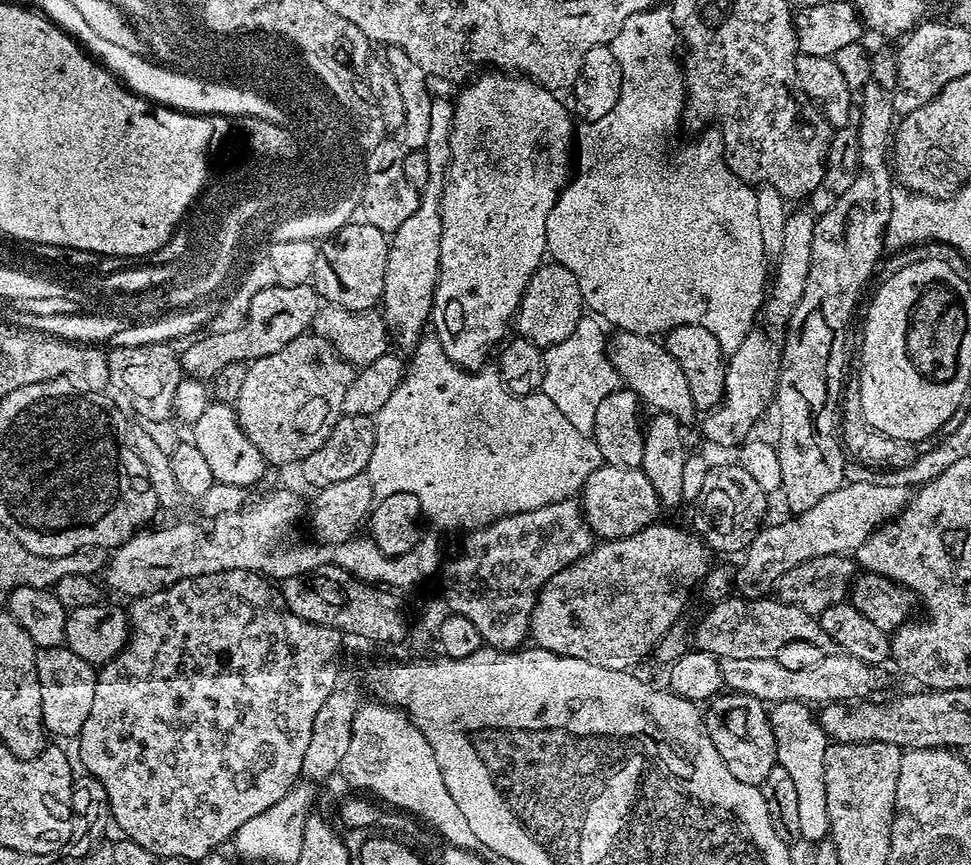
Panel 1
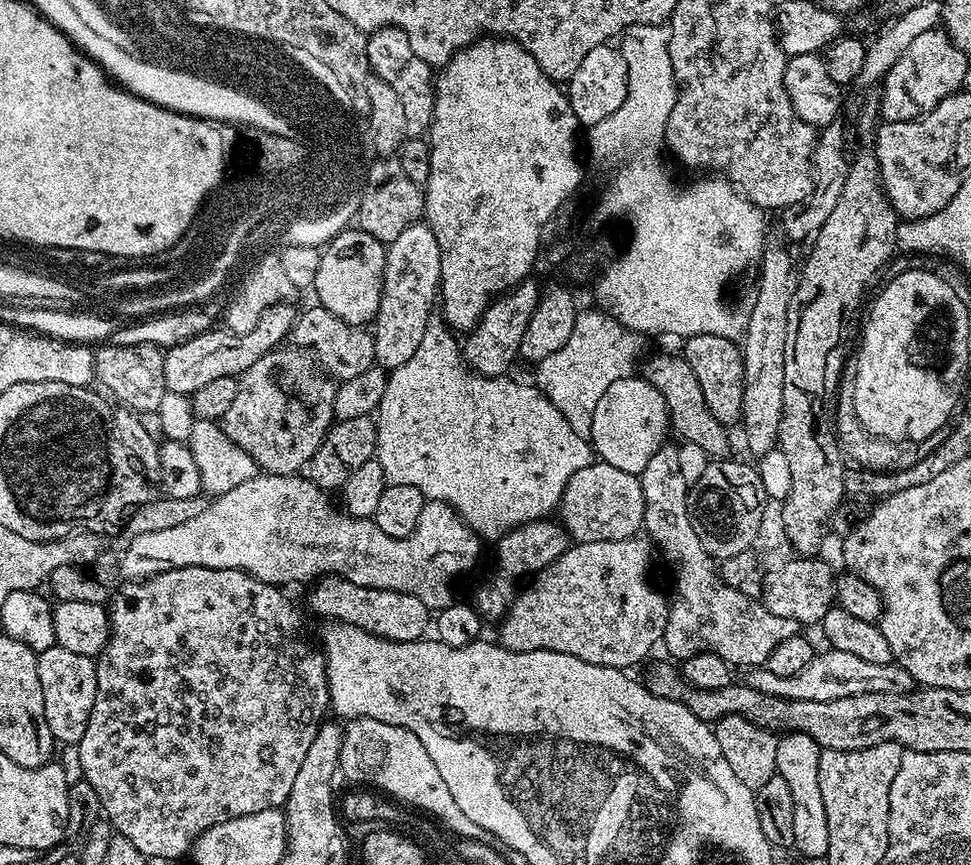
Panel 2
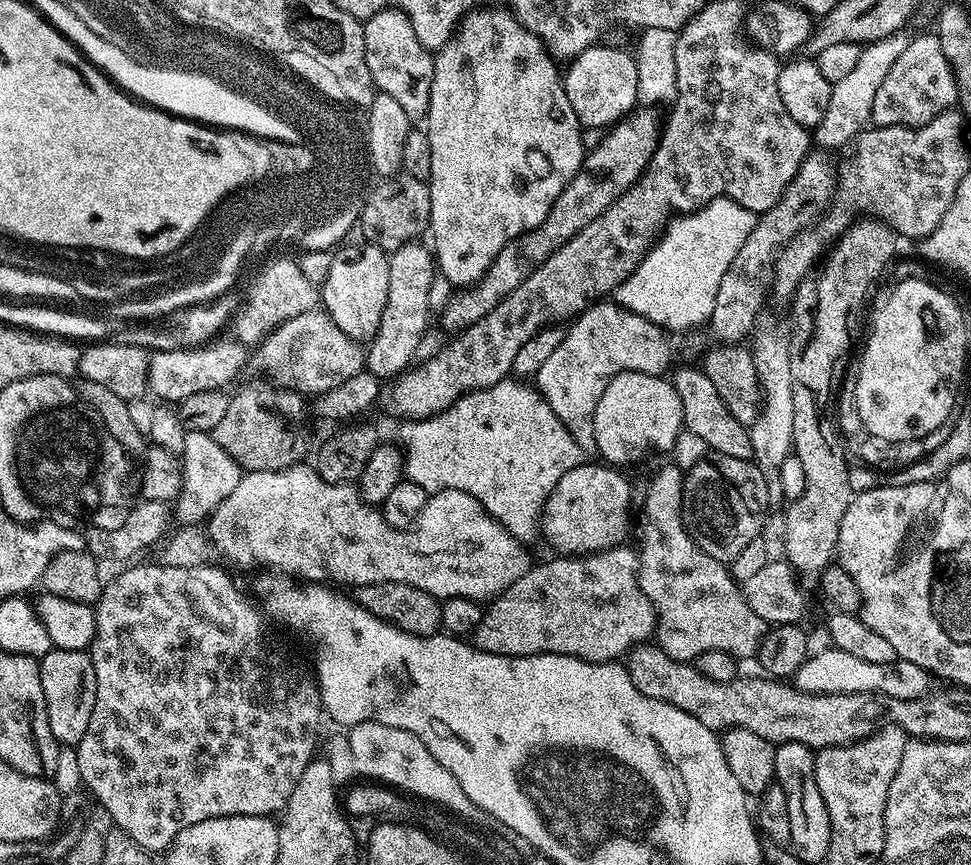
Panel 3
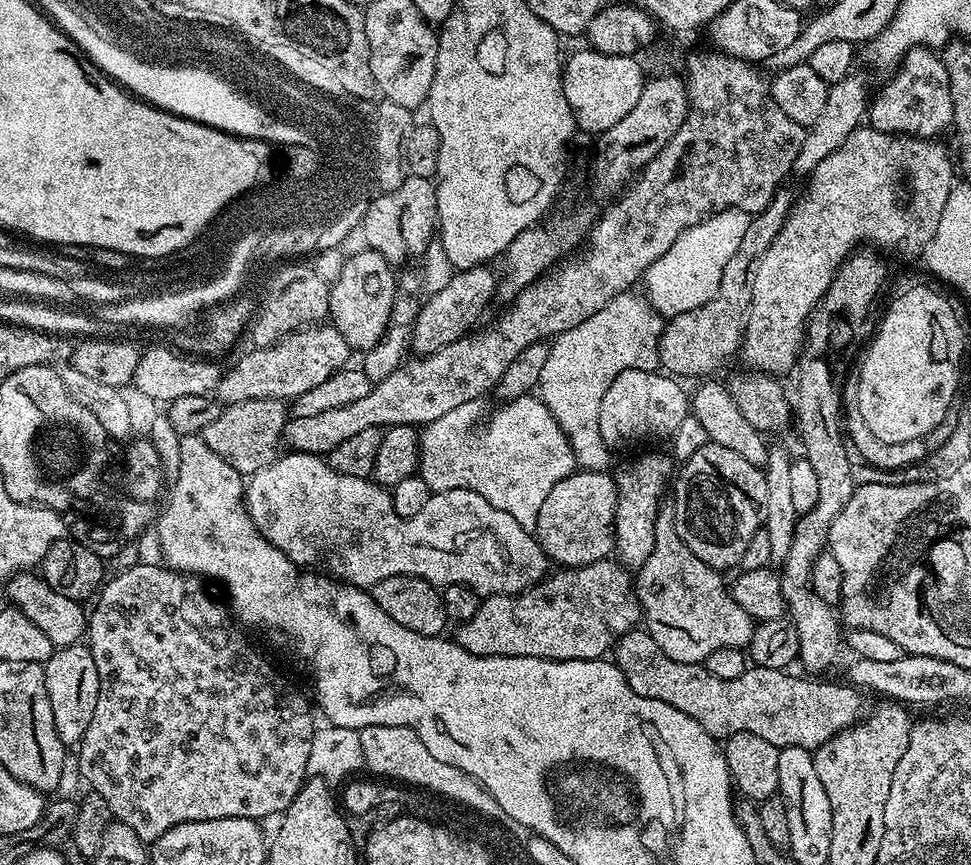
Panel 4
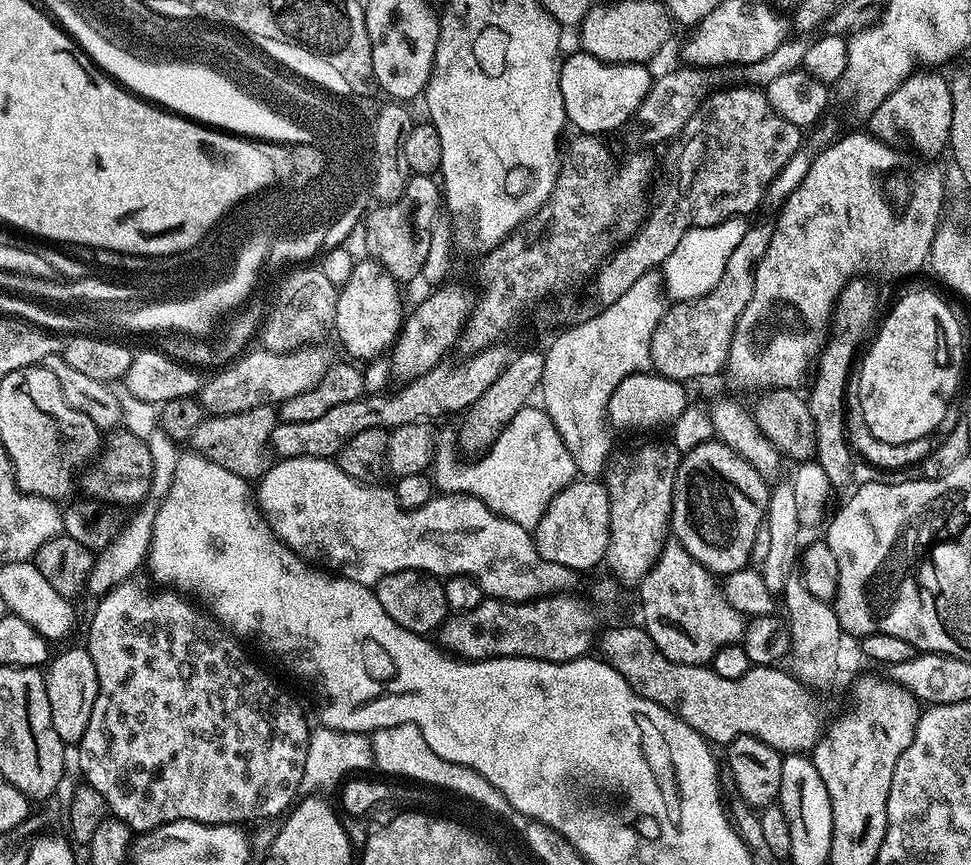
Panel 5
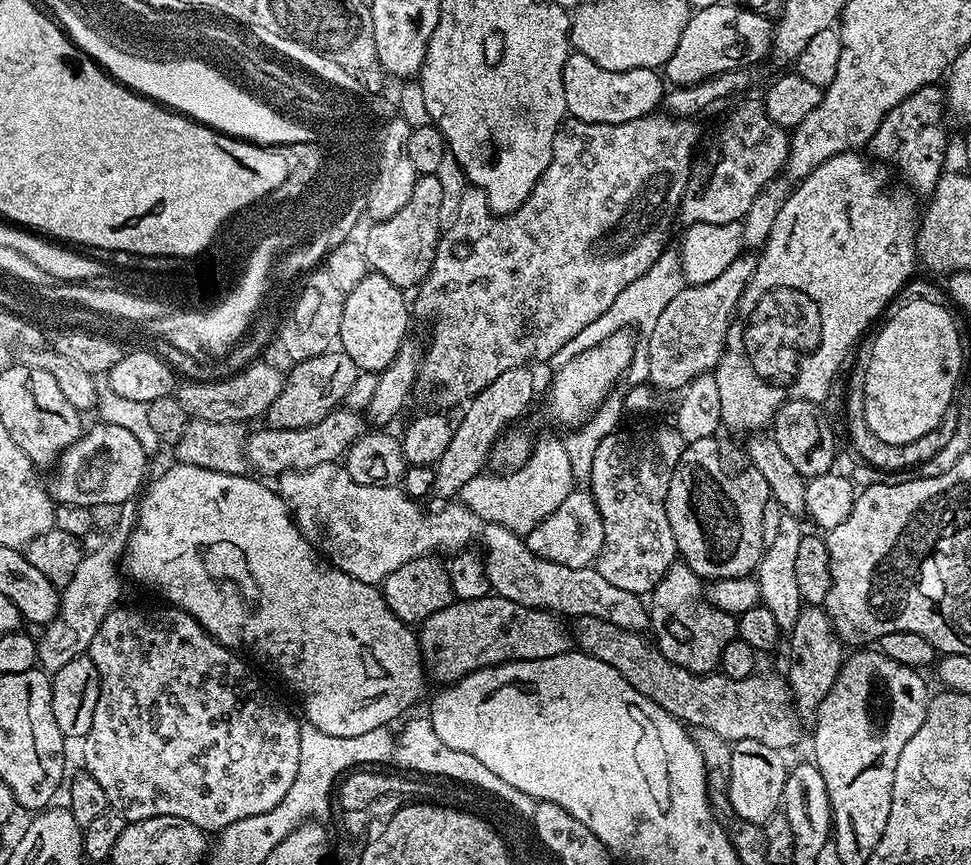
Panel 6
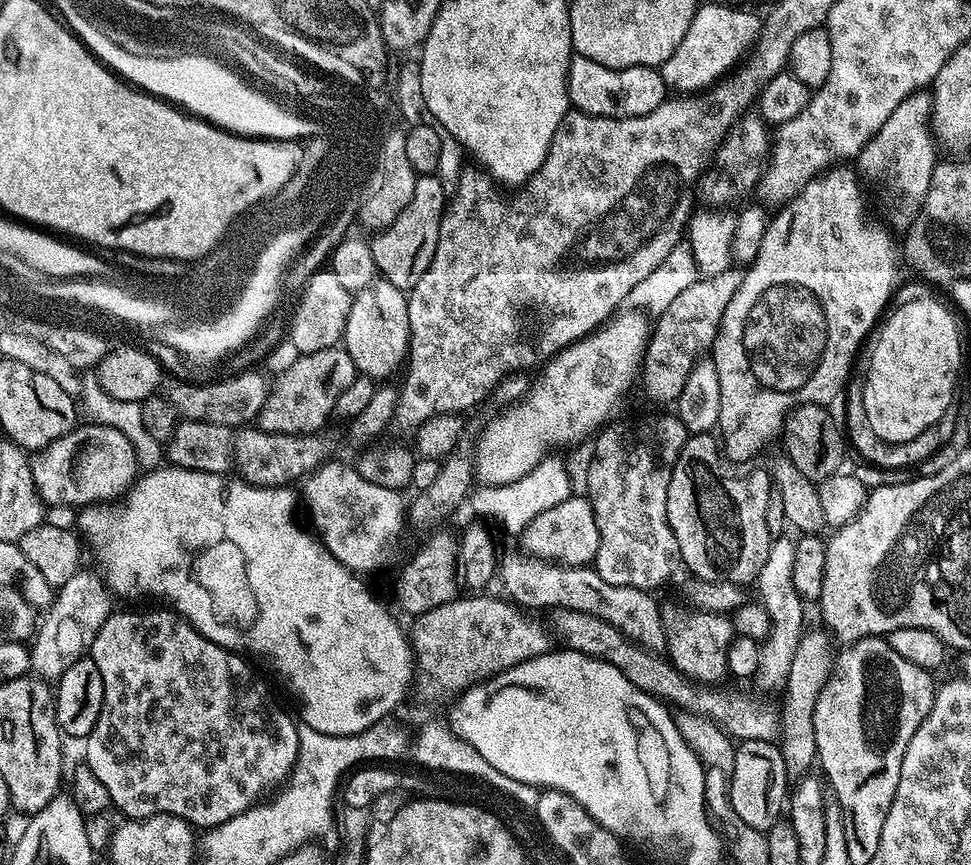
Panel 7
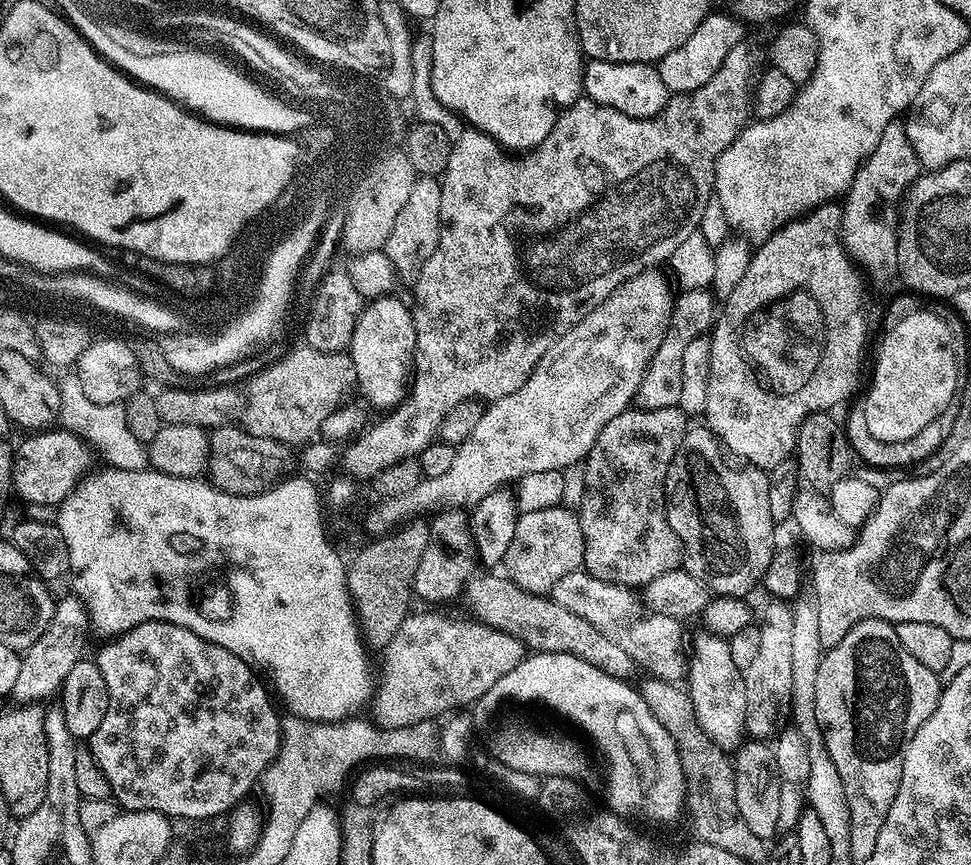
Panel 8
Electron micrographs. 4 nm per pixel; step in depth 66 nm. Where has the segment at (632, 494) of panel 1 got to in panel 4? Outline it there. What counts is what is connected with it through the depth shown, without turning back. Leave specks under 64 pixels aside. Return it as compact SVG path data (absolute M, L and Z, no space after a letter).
M577 470L542 502L534 535L549 561L557 560L564 568L584 568L599 560L607 560L616 546L616 482L608 472Z

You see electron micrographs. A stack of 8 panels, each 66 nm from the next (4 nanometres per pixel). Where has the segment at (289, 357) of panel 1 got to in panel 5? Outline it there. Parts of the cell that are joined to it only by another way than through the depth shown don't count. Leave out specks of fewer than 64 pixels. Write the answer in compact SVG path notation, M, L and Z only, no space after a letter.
M258 406L225 416L205 415L204 421L192 435L191 451L197 456L205 456L207 460L214 462L214 466L222 466L222 470L230 470L230 474L238 474L249 482L255 481L266 471L264 448L266 452L277 422L278 412L272 406Z

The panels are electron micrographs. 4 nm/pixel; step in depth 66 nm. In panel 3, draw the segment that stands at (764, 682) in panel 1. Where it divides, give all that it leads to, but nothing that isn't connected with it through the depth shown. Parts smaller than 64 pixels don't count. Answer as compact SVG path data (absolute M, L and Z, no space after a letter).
M825 646L821 652L813 651L794 677L796 687L810 694L882 694L890 698L922 698L933 691L932 673L897 658L894 662L865 662L846 650Z

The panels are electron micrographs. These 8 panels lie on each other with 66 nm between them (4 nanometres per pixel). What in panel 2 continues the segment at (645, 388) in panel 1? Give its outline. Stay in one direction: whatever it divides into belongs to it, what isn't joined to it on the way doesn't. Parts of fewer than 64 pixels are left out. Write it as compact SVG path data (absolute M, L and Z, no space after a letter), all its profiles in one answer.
M680 354L650 356L643 361L642 376L665 398L671 431L677 432L681 436L679 438L681 441L702 446L702 450L706 450L709 458L727 457L729 429L722 422L718 422L718 418L714 418L714 414L706 406L702 398L702 386L698 386L698 378L694 378L694 370L690 370L690 362L686 362Z

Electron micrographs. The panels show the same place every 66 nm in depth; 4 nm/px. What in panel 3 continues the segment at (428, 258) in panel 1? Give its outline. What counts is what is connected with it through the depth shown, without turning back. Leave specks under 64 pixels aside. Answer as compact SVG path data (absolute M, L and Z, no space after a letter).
M420 242L404 244L391 252L388 258L390 291L386 293L386 307L382 310L382 322L378 322L376 337L366 348L367 371L374 373L381 382L395 381L396 377L413 367L418 346L430 331L428 315L434 312L430 306L430 282L438 274L438 265L433 253L425 248Z

